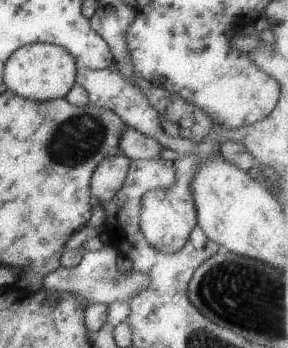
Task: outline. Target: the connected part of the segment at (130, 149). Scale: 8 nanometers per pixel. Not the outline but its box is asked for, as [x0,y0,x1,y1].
[120,125,163,160]

